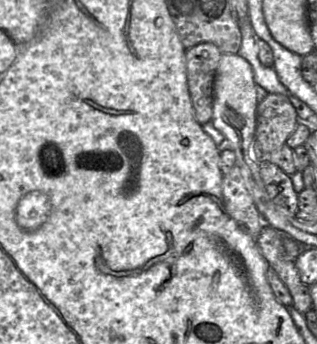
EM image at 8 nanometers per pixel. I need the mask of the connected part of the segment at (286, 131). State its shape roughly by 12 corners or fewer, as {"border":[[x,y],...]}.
{"border":[[268,93],[256,111],[263,153],[284,145],[298,123],[289,98]]}

